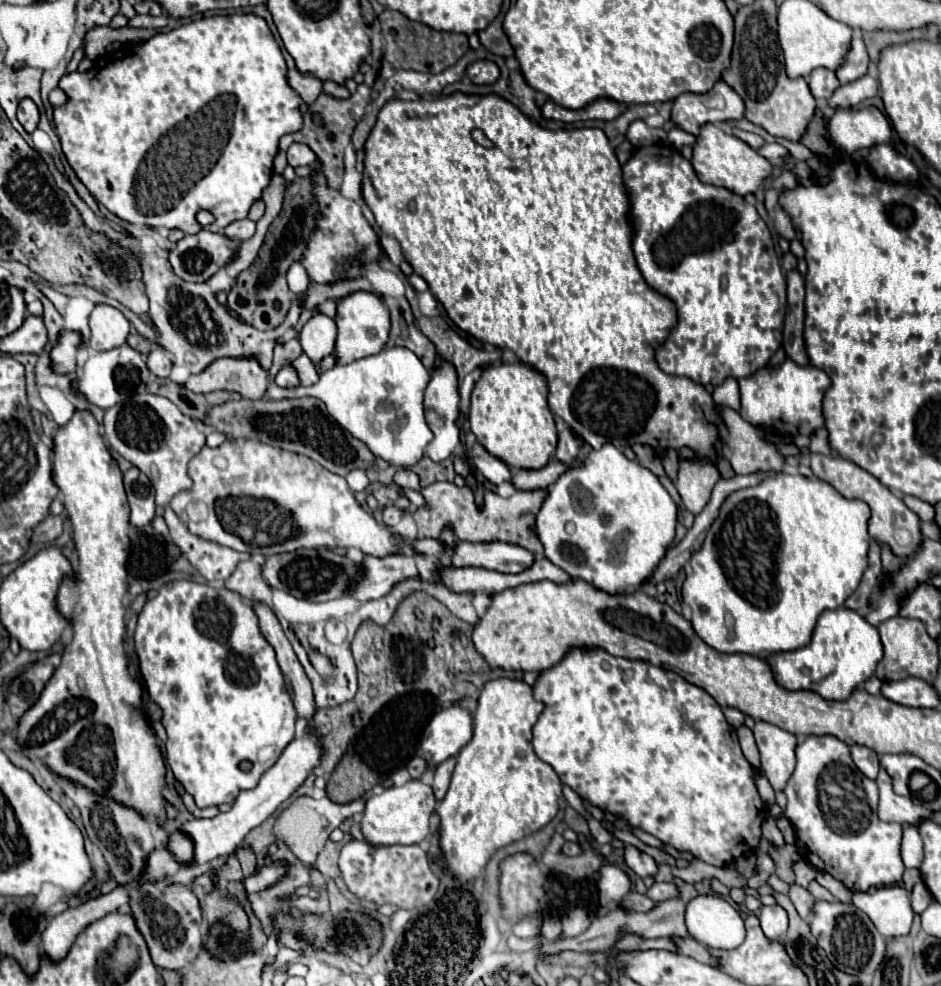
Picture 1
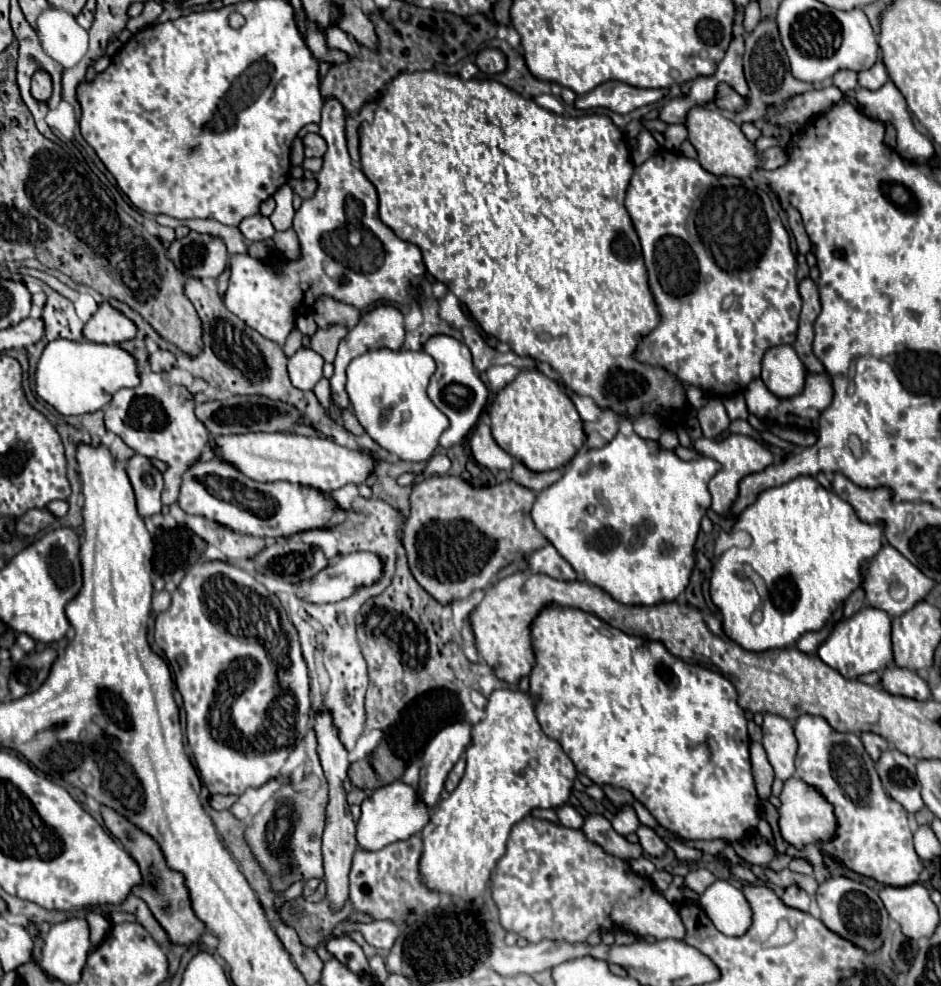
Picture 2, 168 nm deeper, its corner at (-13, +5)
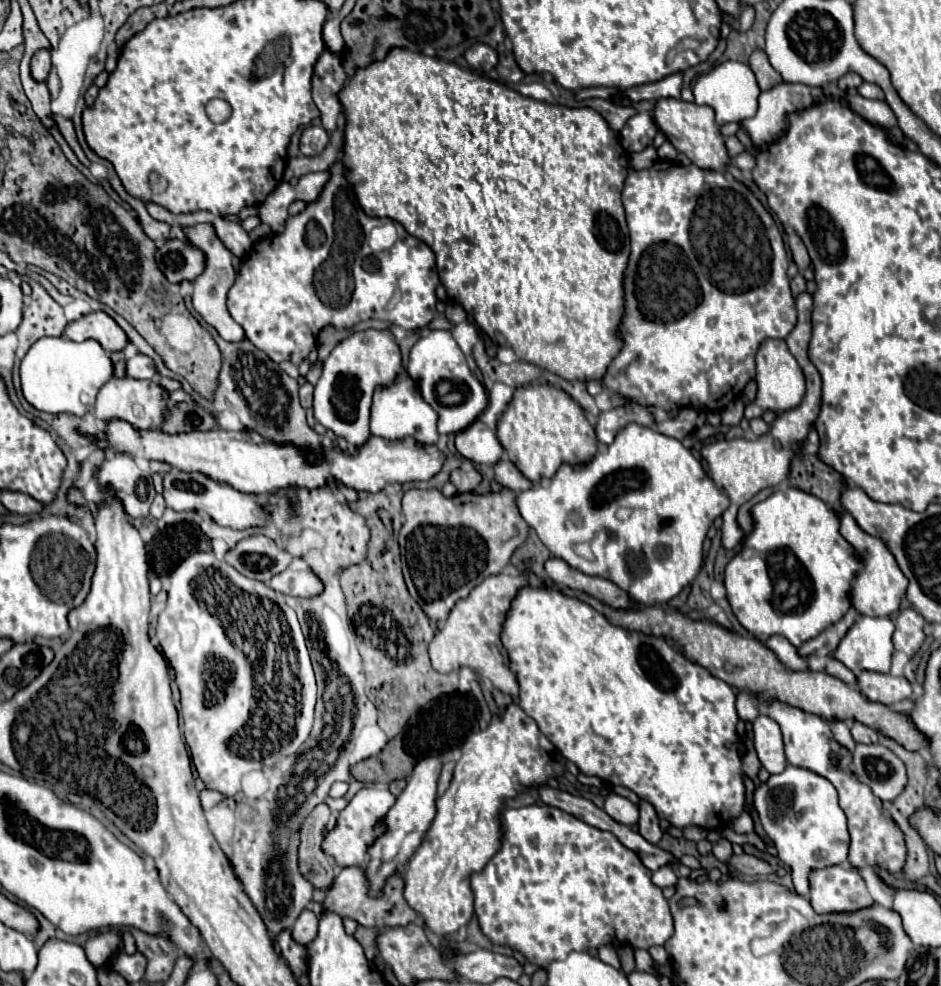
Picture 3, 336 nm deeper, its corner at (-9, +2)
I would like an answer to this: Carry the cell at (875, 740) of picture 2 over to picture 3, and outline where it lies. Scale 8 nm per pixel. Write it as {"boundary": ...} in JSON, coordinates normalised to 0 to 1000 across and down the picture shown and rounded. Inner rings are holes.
{"boundary":[[[908,732],[905,734],[905,748],[910,753],[916,753],[916,755],[927,755],[927,753],[933,751],[933,742],[918,736],[918,734],[914,734],[914,732]]]}

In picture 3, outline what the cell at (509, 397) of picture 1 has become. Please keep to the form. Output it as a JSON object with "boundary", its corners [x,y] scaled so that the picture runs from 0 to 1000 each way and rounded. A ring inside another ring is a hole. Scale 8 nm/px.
{"boundary":[[[584,389],[550,391],[546,404],[531,420],[527,442],[540,458],[544,471],[563,487],[587,485],[597,469],[616,471],[633,460],[633,440],[623,426],[621,416],[599,396]]]}

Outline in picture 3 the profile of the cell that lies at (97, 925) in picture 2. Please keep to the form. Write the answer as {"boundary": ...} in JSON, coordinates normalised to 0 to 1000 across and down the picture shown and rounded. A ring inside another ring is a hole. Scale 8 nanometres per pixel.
{"boundary":[[[113,943],[102,949],[96,949],[89,957],[91,970],[100,982],[111,980],[125,966],[125,961],[128,961],[128,949],[121,943]]]}

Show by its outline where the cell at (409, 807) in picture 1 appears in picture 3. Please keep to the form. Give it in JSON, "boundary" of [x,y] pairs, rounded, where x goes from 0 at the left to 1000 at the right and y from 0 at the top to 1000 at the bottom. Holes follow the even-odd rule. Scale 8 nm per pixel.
{"boundary":[[[410,797],[385,799],[372,811],[372,815],[359,826],[357,838],[346,846],[342,854],[344,864],[351,866],[361,878],[385,878],[385,872],[389,870],[393,856],[397,856],[397,852],[402,852],[402,848],[410,844],[410,836],[406,836],[406,828],[410,828],[410,824],[419,817],[419,811],[421,807]]]}

